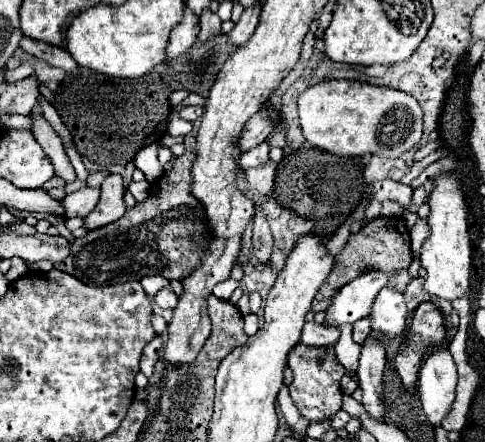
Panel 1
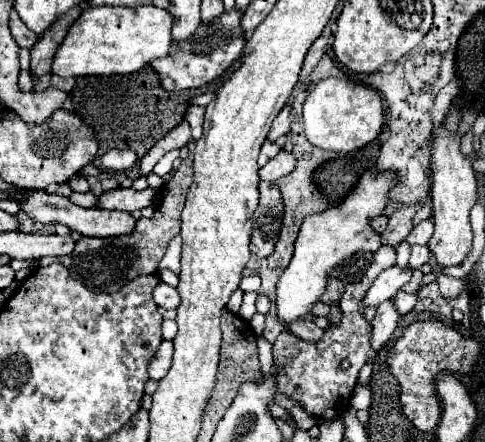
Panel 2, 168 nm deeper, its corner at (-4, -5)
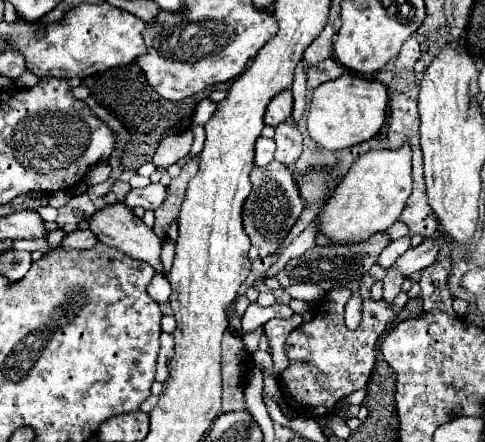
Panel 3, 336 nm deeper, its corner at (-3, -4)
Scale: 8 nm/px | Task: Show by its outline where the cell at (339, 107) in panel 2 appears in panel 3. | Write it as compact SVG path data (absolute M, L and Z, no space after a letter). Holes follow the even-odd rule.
M345 73L339 79L327 81L313 91L313 99L309 103L307 131L317 145L329 151L339 151L375 137L385 123L385 111L387 89L383 83L365 79L355 73Z

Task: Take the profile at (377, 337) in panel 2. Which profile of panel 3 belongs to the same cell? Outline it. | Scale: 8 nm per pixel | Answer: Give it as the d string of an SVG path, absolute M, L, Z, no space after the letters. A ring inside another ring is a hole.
M393 267L391 269L387 269L387 275L385 275L385 279L383 279L383 283L385 283L385 293L383 293L383 297L385 297L385 301L389 303L389 305L393 305L393 299L397 297L397 293L401 291L401 283L405 281L405 275L401 275L399 271L393 271Z

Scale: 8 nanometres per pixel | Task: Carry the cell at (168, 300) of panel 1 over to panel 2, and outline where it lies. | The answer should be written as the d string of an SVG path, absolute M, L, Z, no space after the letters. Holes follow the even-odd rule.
M160 282L156 288L154 288L154 302L166 310L170 308L178 308L180 304L180 296L178 296L178 290Z

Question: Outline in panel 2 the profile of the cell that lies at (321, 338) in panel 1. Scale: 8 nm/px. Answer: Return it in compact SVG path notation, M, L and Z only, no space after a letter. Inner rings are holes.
M302 320L302 322L292 324L290 332L294 332L296 336L300 336L306 342L316 342L316 340L320 340L324 336L324 330L318 328L312 320Z

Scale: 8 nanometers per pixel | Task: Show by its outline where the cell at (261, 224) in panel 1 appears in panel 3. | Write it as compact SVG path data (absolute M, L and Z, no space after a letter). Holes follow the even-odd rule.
M271 161L265 167L255 165L249 177L253 183L253 191L243 203L243 227L251 239L249 259L261 259L275 253L281 247L283 239L287 237L293 223L299 219L303 211L303 201L299 197L291 169L285 167L283 163Z

